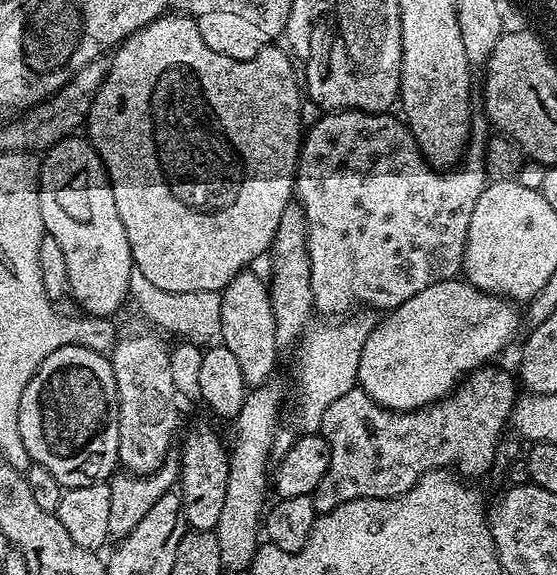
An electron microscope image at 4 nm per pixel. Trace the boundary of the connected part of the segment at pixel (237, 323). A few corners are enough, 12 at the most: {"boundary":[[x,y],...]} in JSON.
{"boundary":[[254,270],[221,291],[221,347],[248,386],[280,355],[267,281]]}

